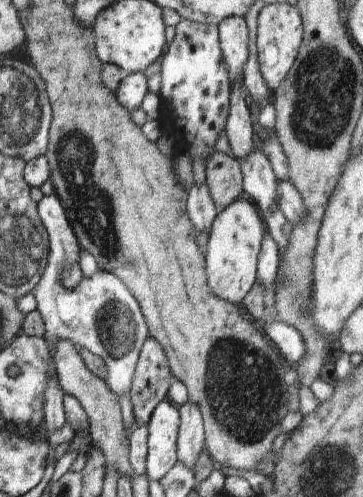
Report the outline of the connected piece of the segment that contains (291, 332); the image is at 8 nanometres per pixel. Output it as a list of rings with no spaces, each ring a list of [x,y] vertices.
[[[282,321],[262,322],[259,324],[265,335],[278,347],[280,354],[288,362],[298,363],[306,352],[303,336],[292,325]]]

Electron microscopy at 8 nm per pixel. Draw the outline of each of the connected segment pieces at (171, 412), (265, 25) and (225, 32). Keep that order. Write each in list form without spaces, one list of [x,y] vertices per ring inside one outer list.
[[[168,398],[160,401],[147,424],[145,475],[160,480],[177,463],[178,406]]]
[[[289,3],[265,4],[257,18],[257,35],[255,43],[259,60],[260,72],[266,86],[274,90],[286,78],[288,71],[294,64],[303,39],[303,22],[294,5]]]
[[[229,16],[217,27],[221,53],[229,72],[228,78],[230,84],[234,85],[236,81],[242,81],[242,71],[249,55],[247,24],[242,17]]]

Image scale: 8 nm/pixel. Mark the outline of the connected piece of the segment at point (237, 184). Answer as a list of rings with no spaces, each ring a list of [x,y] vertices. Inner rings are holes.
[[[216,150],[205,162],[205,183],[217,210],[224,210],[243,192],[239,160]]]

